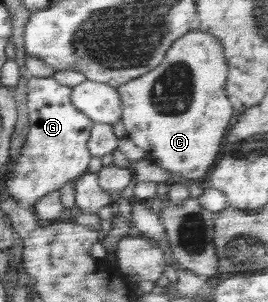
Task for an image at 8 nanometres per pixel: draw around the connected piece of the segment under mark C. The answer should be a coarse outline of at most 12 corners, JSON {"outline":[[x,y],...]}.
{"outline":[[183,34],[117,88],[126,137],[170,172],[216,170],[236,114],[220,42]]}

